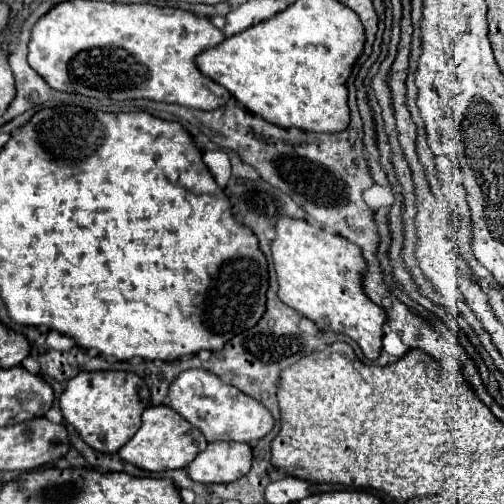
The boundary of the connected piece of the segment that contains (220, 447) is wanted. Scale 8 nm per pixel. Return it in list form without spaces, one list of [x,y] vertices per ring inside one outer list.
[[[210,442],[188,466],[188,474],[200,484],[234,482],[252,468],[252,448],[240,442]]]

